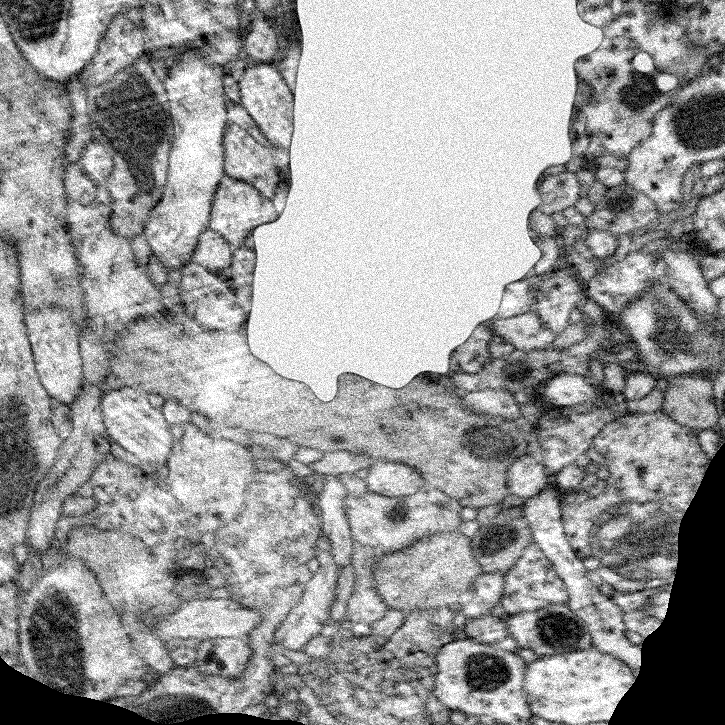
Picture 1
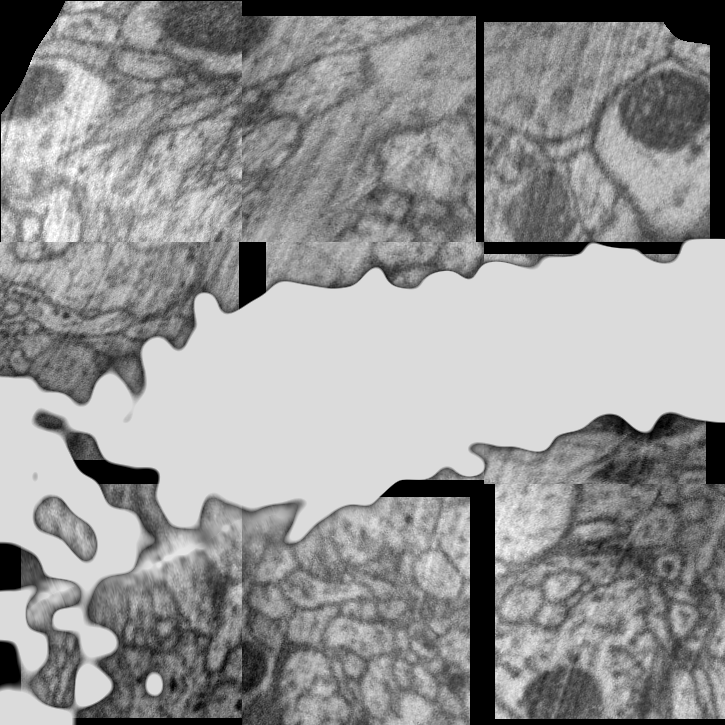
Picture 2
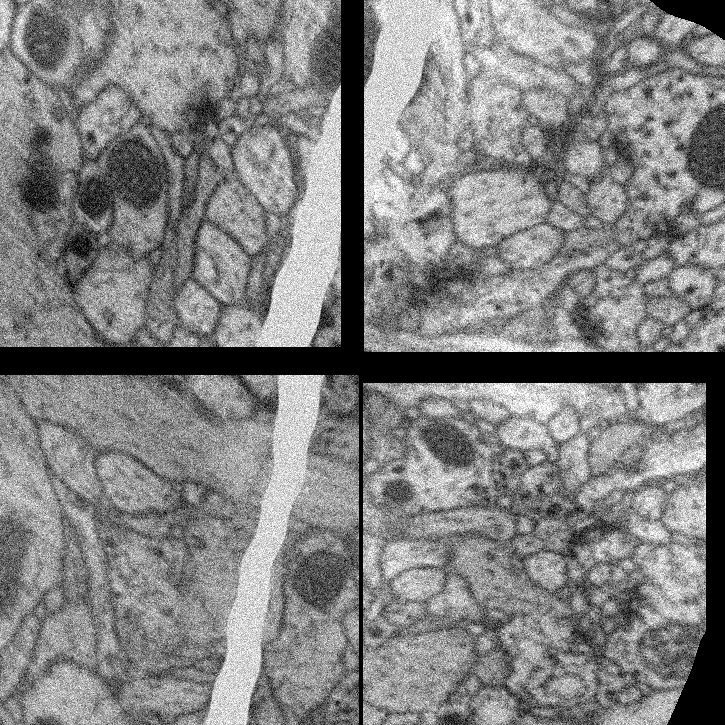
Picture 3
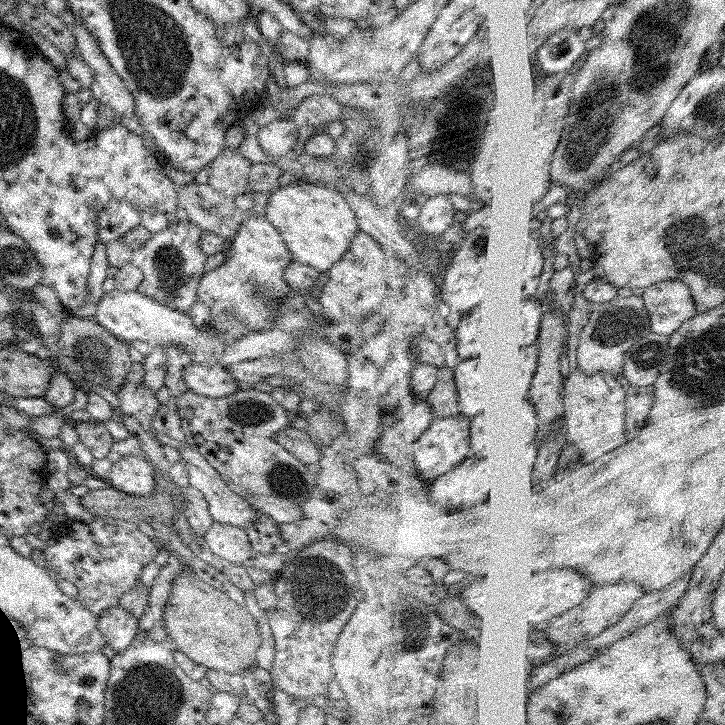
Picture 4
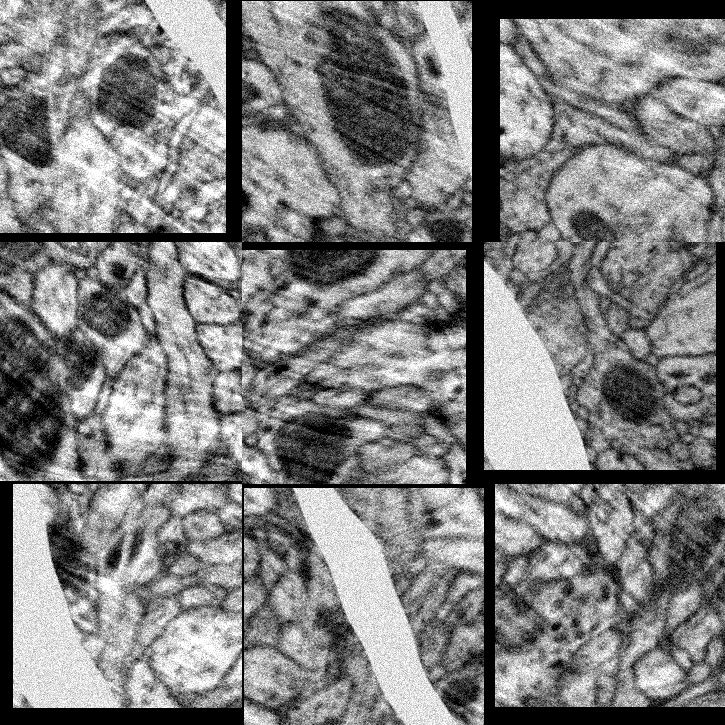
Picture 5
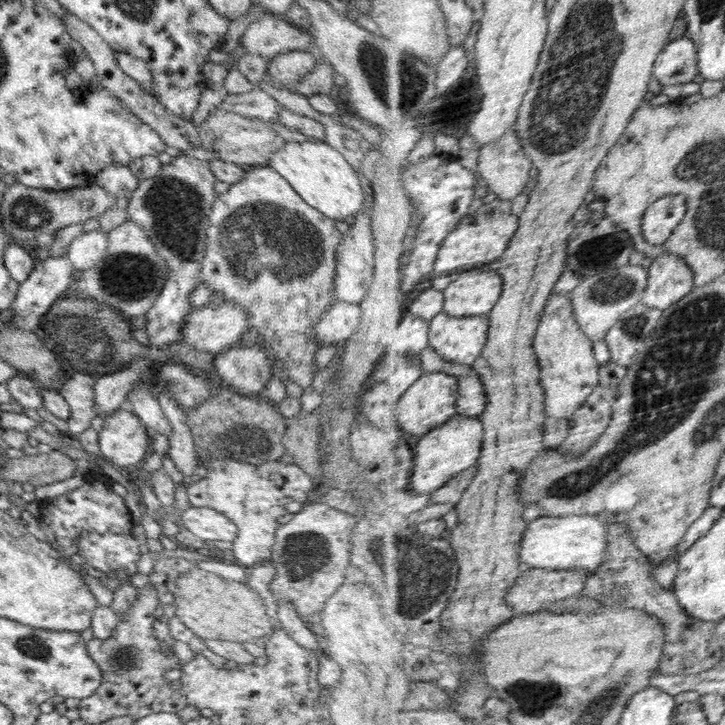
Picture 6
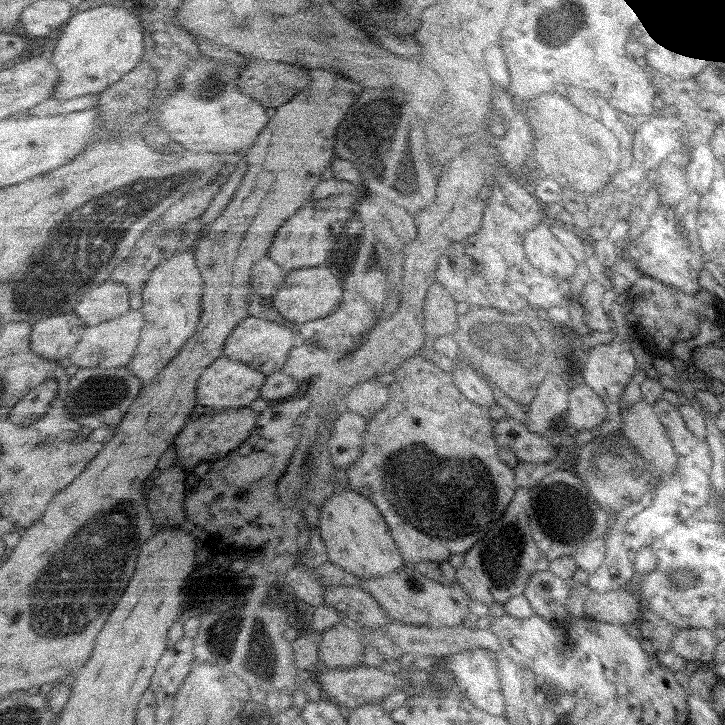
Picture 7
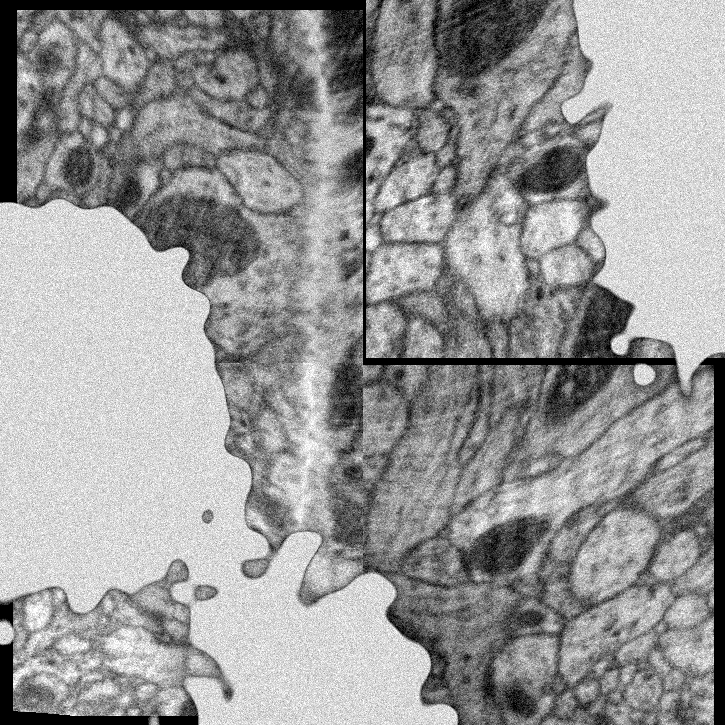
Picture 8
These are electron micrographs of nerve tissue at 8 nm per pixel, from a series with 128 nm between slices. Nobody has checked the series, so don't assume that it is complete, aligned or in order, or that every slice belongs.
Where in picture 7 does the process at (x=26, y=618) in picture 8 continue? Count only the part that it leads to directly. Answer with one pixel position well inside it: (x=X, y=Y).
(x=699, y=173)

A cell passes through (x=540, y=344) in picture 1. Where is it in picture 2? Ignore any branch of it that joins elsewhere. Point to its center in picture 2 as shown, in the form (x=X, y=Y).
(x=281, y=558)

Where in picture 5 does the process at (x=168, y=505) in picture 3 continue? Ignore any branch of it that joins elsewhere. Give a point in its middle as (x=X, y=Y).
(x=705, y=102)

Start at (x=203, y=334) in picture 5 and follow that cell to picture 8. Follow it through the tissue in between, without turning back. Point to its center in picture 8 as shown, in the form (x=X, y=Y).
(x=398, y=267)

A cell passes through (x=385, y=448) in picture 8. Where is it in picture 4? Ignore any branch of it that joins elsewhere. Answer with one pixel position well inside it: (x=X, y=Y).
(x=471, y=485)

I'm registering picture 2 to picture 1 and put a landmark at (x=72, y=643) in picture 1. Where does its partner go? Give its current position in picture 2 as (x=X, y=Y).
(x=42, y=105)

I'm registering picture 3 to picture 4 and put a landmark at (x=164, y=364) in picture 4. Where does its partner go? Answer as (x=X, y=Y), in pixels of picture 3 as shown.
(x=555, y=439)

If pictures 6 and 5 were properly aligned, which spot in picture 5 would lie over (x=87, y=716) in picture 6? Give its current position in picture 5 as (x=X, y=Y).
(x=673, y=443)

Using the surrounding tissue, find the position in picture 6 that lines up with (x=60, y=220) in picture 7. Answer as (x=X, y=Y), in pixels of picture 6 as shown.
(x=698, y=401)

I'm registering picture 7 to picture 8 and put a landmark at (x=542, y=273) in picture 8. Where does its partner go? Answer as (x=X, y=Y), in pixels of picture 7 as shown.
(x=129, y=299)

